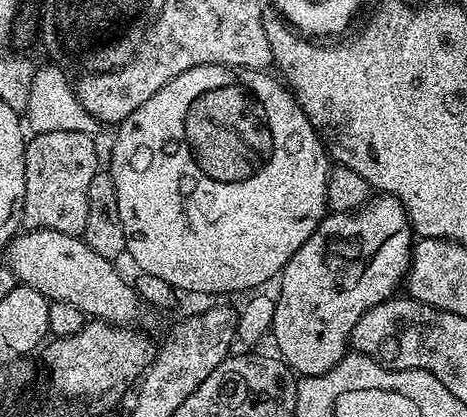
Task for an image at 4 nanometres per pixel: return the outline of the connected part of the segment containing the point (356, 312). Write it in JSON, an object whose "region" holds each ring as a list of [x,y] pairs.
{"region":[[[386,195],[372,196],[371,200],[361,209],[355,210],[354,213],[333,213],[328,212],[327,216],[323,218],[323,222],[316,227],[313,235],[309,235],[309,239],[305,239],[305,243],[301,243],[301,247],[293,255],[293,259],[289,259],[289,263],[283,268],[281,276],[278,278],[277,286],[279,285],[279,298],[273,301],[275,310],[271,317],[270,336],[275,337],[275,345],[278,356],[285,362],[286,365],[291,366],[292,370],[300,378],[315,377],[319,373],[329,371],[335,364],[338,363],[341,355],[346,354],[349,349],[349,342],[351,339],[351,332],[353,327],[357,327],[357,323],[361,319],[361,315],[367,309],[377,307],[381,302],[388,301],[390,297],[396,296],[395,289],[404,284],[407,267],[411,263],[411,246],[413,244],[413,230],[411,221],[407,218],[407,213],[403,209],[403,204],[395,197],[388,197]]]}

